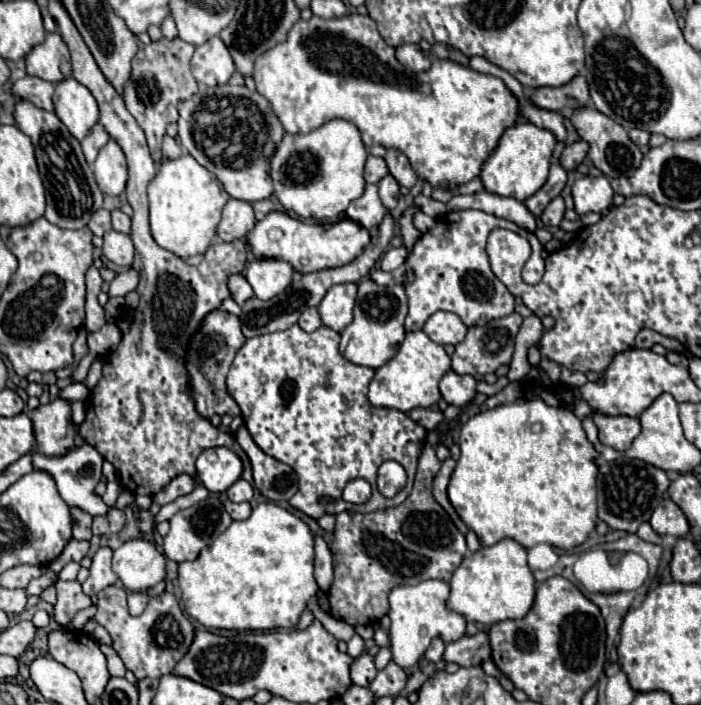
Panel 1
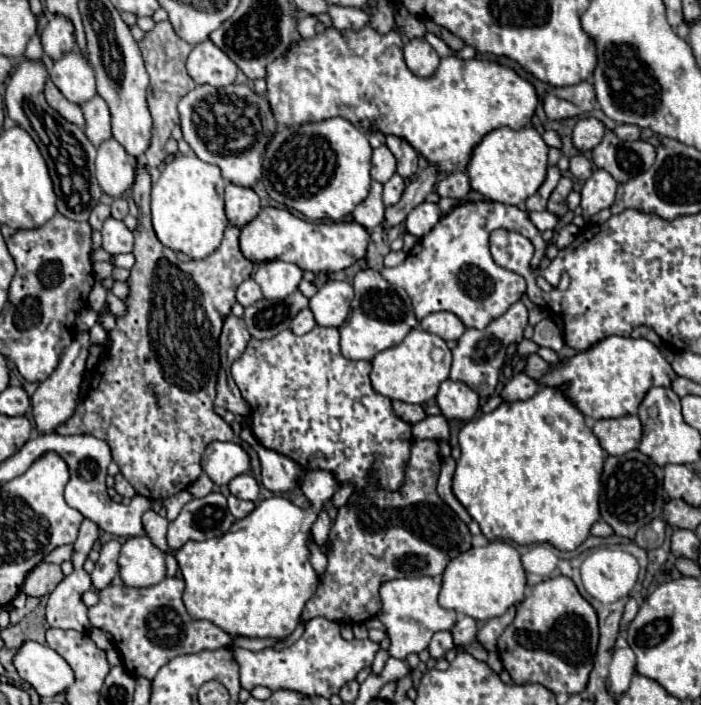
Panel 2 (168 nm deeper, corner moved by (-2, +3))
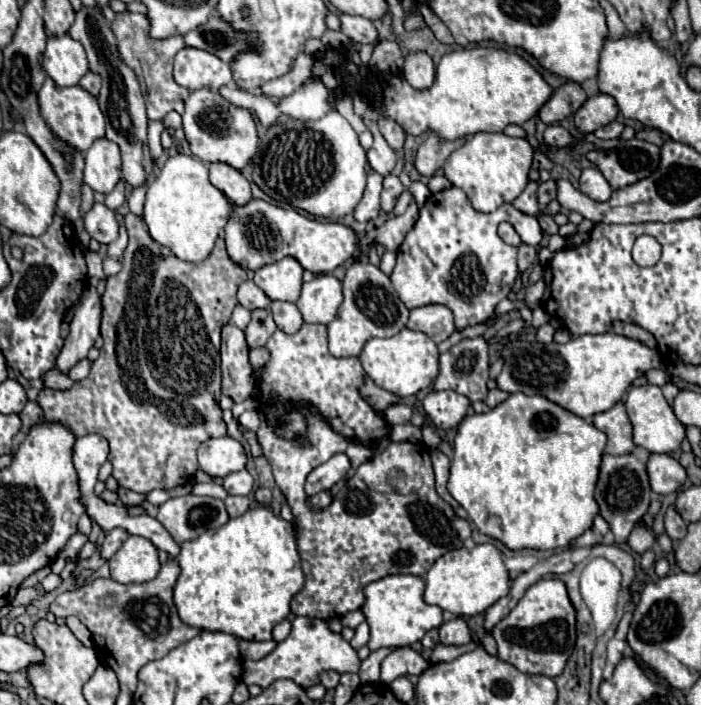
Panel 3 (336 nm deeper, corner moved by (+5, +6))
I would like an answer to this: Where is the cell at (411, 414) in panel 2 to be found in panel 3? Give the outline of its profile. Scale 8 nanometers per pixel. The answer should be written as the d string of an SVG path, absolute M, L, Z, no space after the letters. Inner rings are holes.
M365 376L363 386L361 386L361 396L363 396L363 400L365 400L371 408L375 408L375 410L385 410L385 408L391 406L391 404L401 402L399 396L387 392L387 390L383 390L383 388L379 388L379 386L373 384L373 380L369 380L367 376Z

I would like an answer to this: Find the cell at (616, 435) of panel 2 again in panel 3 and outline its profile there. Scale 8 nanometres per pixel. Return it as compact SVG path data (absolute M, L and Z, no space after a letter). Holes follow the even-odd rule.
M617 402L613 408L609 408L601 414L595 414L593 426L607 434L605 454L631 454L631 452L635 452L637 446L633 442L633 426L631 426L625 406L621 402Z

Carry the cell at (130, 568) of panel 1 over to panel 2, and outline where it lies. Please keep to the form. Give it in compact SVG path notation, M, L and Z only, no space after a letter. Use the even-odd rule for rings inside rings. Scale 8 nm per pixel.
M130 537L118 557L120 577L128 587L150 587L166 577L164 553L148 537Z

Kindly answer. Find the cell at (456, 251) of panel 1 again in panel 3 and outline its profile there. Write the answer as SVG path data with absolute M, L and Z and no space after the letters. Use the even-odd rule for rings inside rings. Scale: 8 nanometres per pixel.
M445 188L431 194L421 206L415 226L397 250L397 266L391 274L391 282L403 304L409 310L425 304L445 304L453 312L457 328L475 326L489 318L499 298L511 292L513 280L517 278L517 248L505 244L497 236L497 224L503 220L515 226L523 244L537 246L541 242L543 232L537 218L519 212L513 204L503 204L499 210L483 214L471 208L467 196L459 188ZM431 276L435 276L433 282L445 284L443 290L449 294L445 300L449 302L429 302L429 298L433 298L429 288L433 284Z

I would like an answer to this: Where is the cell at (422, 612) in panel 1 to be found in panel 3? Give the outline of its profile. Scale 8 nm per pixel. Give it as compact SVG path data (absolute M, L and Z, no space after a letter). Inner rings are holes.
M411 574L385 576L363 588L365 604L361 606L361 612L365 614L365 620L371 628L371 638L367 644L371 650L379 650L383 646L411 646L419 642L425 632L443 624L443 610L439 606L427 604L423 600L423 590L425 582Z

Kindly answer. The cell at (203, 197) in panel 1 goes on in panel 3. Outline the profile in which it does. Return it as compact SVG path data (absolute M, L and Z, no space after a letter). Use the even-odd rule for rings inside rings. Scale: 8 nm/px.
M177 154L167 158L155 182L147 188L143 220L155 242L167 246L179 260L203 262L231 216L231 204L223 192L209 182L205 162L195 156Z

